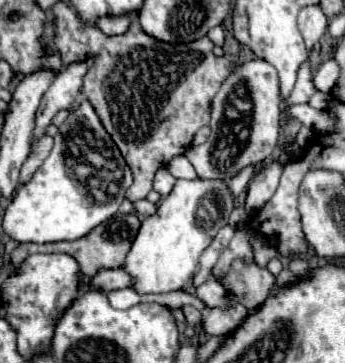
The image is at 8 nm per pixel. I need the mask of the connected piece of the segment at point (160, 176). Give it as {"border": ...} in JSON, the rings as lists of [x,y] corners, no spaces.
{"border":[[[162,167],[162,169],[156,171],[156,177],[154,177],[154,191],[158,191],[162,197],[166,197],[166,195],[172,191],[174,183],[176,183],[176,179],[168,173],[166,167]]]}

